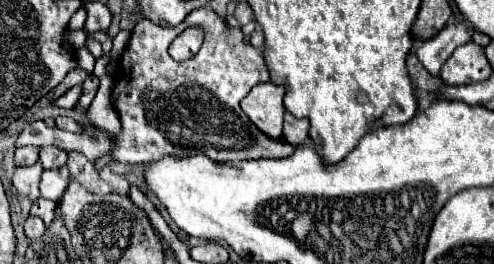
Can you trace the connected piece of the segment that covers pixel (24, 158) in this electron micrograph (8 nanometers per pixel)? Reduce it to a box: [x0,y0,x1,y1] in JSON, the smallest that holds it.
[16,147,40,165]

